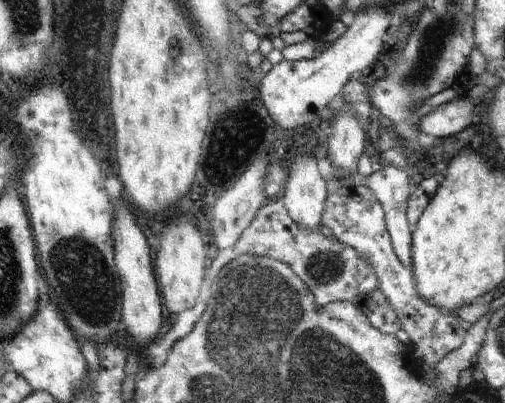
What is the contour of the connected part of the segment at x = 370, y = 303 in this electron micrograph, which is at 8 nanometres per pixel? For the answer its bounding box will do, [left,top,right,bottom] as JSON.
[233,198,402,335]

